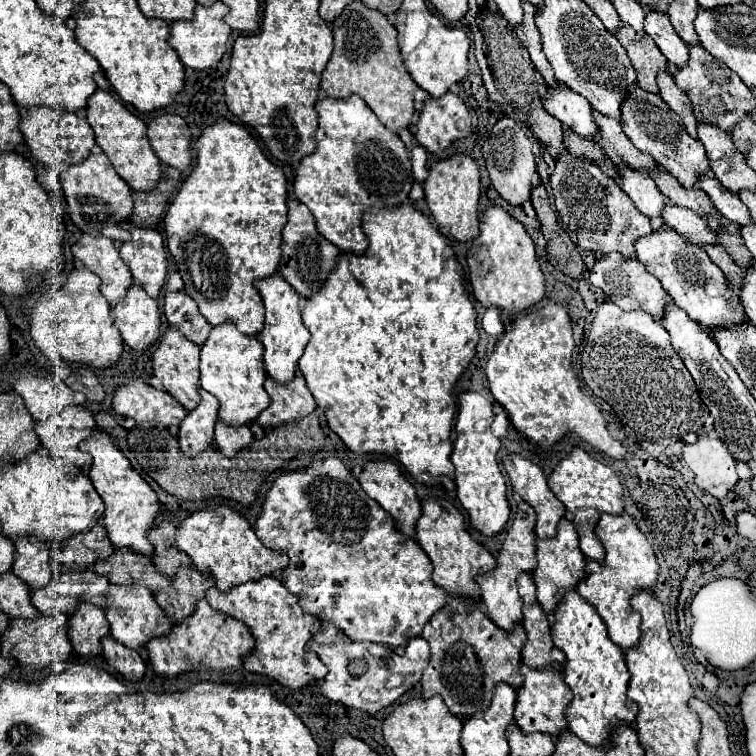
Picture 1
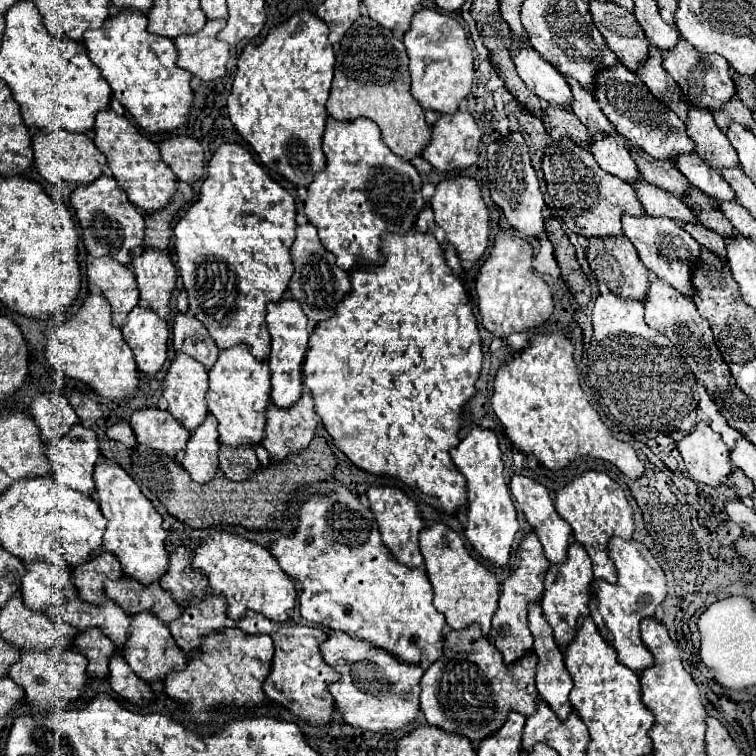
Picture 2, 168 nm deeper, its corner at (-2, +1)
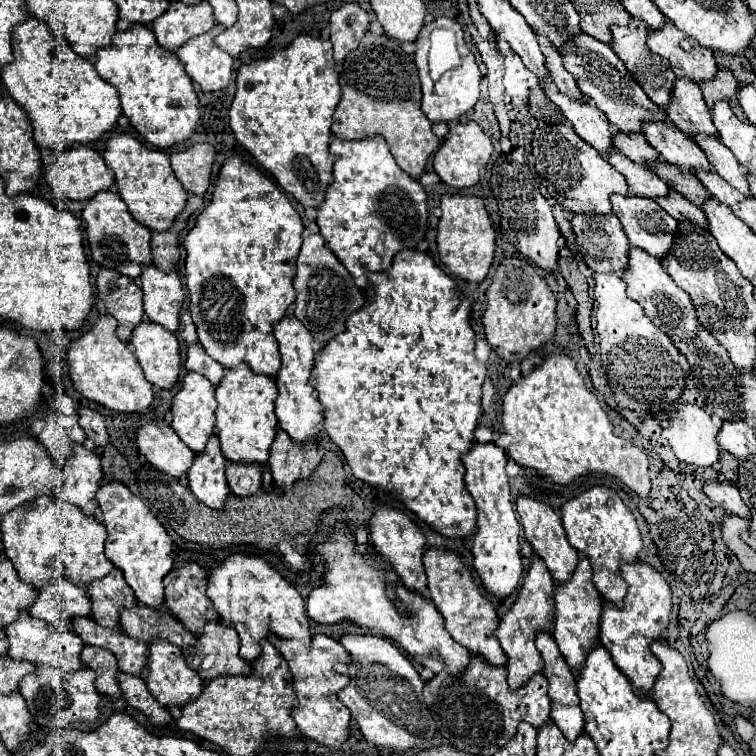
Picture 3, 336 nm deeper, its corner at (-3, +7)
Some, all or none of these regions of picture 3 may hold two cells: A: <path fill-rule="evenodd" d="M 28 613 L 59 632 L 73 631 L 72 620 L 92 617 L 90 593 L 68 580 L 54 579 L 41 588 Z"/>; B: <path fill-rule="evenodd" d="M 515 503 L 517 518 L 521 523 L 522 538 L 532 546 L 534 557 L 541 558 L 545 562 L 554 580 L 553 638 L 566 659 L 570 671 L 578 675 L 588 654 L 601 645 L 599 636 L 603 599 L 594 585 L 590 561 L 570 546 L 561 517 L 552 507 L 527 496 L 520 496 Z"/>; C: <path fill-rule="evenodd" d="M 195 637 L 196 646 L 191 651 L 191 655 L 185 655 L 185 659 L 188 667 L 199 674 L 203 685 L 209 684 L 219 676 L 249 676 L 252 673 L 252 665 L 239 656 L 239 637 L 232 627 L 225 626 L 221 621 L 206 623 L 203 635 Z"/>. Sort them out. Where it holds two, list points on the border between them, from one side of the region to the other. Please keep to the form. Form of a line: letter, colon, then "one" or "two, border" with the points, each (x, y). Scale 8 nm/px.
A: one
B: two, border (582, 556), (568, 581), (555, 586)
C: one

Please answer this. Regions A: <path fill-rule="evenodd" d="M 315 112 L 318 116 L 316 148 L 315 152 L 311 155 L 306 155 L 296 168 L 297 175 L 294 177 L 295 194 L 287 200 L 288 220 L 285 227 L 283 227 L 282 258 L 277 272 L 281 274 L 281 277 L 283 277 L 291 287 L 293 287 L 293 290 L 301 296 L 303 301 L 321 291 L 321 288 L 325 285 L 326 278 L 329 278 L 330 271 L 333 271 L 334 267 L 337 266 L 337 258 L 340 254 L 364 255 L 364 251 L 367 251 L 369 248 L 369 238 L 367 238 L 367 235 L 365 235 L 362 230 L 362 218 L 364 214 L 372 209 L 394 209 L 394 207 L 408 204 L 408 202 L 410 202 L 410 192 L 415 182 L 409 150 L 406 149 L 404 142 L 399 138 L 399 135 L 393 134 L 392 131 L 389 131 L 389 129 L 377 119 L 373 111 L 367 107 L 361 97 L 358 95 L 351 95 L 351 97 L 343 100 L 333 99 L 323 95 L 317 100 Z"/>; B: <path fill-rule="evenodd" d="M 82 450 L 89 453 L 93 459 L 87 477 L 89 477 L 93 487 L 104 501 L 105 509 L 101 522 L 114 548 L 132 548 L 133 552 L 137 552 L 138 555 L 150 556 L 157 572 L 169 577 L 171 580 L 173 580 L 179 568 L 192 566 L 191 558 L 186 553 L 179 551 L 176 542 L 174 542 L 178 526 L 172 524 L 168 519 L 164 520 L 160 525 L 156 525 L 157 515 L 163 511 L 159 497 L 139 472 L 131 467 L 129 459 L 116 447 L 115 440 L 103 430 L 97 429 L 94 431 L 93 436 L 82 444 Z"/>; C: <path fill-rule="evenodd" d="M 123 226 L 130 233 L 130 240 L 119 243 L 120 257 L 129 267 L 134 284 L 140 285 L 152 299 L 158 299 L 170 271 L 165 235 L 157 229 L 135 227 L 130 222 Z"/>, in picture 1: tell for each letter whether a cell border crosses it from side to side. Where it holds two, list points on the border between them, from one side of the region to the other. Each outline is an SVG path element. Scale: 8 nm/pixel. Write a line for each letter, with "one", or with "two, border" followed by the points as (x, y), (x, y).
A: two, border (293, 197), (308, 209), (314, 219), (316, 230), (332, 242), (340, 253)
B: two, border (156, 525), (147, 533), (147, 538), (153, 546), (151, 556)
C: one

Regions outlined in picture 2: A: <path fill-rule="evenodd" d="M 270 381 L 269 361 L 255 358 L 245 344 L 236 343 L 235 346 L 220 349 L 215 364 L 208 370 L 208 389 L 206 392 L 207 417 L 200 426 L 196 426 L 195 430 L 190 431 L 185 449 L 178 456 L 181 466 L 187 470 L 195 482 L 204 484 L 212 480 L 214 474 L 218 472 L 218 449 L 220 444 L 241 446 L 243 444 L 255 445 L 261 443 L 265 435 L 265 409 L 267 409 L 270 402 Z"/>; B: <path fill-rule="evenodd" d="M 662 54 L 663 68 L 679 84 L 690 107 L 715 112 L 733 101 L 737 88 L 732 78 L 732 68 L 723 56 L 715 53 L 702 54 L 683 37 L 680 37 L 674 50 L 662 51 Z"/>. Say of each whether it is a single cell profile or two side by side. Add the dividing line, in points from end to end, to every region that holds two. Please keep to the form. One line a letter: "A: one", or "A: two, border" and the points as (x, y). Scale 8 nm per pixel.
A: two, border (208, 413), (216, 421), (216, 432), (220, 443)
B: one

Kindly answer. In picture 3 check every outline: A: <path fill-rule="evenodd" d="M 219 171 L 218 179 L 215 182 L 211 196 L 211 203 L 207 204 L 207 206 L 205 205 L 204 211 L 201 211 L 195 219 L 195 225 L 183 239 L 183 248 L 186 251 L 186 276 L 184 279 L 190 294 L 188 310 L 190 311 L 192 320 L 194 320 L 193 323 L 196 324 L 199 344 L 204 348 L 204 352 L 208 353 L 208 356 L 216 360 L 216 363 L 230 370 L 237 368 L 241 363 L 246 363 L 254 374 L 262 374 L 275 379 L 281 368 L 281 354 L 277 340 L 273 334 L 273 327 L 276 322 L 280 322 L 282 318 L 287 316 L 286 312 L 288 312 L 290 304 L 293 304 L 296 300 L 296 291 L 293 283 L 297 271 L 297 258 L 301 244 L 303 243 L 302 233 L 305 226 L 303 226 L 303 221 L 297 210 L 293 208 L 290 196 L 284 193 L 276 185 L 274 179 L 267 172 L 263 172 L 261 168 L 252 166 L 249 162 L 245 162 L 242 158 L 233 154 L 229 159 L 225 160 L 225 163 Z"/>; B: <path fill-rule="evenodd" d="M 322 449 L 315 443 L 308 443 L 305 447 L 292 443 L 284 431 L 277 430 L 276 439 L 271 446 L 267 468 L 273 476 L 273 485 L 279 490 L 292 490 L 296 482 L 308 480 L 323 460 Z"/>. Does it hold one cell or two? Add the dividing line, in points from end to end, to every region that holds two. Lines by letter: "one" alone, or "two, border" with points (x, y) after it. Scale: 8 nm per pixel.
A: one
B: one

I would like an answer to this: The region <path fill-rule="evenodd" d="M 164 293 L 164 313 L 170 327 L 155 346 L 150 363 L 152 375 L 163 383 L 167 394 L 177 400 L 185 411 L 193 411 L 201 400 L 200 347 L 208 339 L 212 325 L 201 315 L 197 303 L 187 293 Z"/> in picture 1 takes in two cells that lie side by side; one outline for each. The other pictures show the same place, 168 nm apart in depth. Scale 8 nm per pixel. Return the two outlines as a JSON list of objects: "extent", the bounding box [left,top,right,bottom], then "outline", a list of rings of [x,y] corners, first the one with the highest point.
[{"extent":[164,291,212,347],"outline":[[[184,291],[164,293],[164,313],[169,326],[179,329],[185,339],[201,347],[208,339],[212,325],[201,315],[195,300]]]},{"extent":[151,327,201,411],"outline":[[[168,327],[155,346],[151,360],[152,375],[163,383],[164,390],[177,400],[185,411],[193,411],[201,400],[200,396],[200,347],[185,339],[179,329]]]}]

